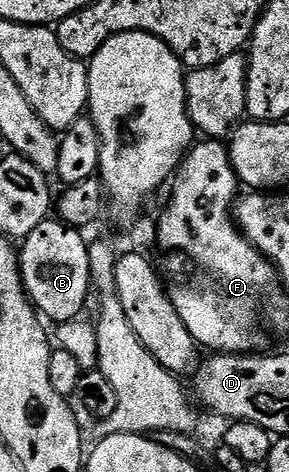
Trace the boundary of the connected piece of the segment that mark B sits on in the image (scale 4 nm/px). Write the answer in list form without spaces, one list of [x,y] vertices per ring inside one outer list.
[[[48,218],[40,222],[40,226],[36,226],[36,230],[32,230],[32,234],[28,234],[20,244],[22,281],[26,293],[39,313],[47,321],[54,320],[55,325],[79,319],[86,299],[90,294],[92,296],[88,240],[82,235],[79,229],[57,218]]]

